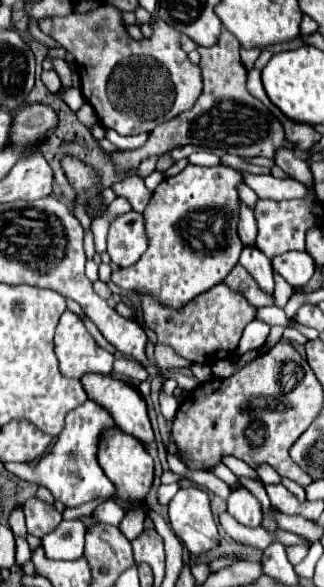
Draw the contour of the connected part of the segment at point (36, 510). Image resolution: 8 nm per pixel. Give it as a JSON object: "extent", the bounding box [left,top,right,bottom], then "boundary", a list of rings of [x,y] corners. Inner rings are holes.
{"extent":[23,496,61,538],"boundary":[[[31,496],[23,502],[23,512],[27,518],[27,532],[37,538],[43,538],[45,534],[53,532],[61,522],[61,512],[53,504],[37,500],[37,496]]]}

